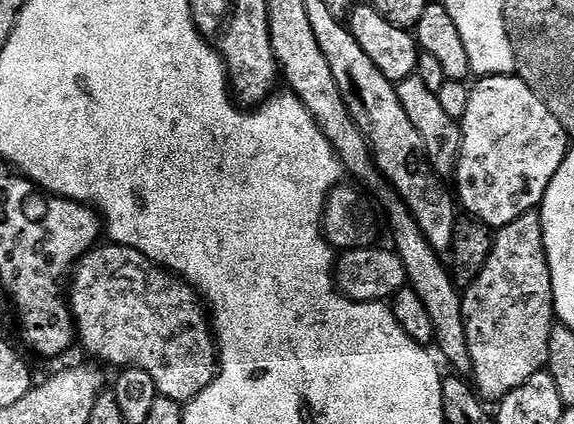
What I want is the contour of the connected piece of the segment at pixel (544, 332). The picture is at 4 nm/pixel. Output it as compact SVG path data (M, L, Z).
M538 210L494 232L489 261L462 297L473 386L484 401L504 399L517 385L525 385L533 373L546 368L551 328L557 323Z

